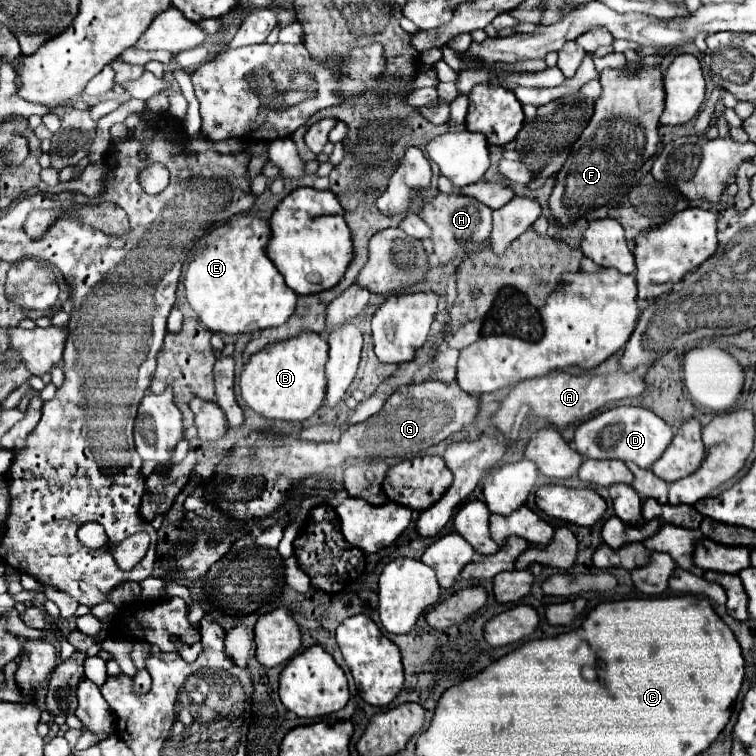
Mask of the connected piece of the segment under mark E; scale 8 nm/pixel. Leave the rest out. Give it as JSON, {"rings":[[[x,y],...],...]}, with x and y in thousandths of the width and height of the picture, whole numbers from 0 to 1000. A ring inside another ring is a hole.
{"rings":[[[332,283],[308,286],[290,302],[279,304],[271,315],[271,328],[263,328],[255,339],[247,362],[245,362],[245,386],[253,407],[261,413],[263,423],[279,437],[290,442],[321,442],[337,439],[348,434],[372,431],[382,423],[390,410],[393,389],[380,381],[374,365],[353,339],[353,323],[358,317],[358,296]]]}

